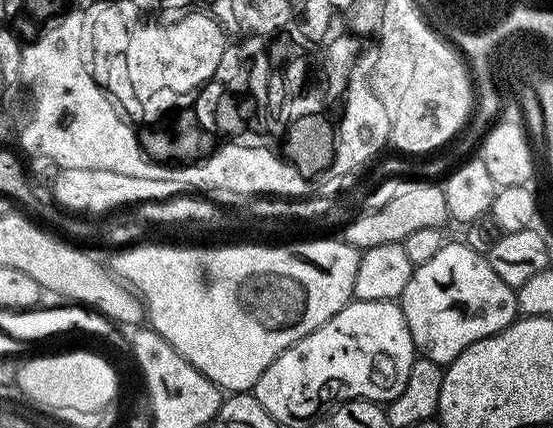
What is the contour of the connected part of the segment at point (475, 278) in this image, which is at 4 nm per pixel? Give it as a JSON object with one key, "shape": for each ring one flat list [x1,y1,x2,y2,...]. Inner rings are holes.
{"shape":[[452,240,445,241,444,246,438,248,438,253,431,260,426,260,426,264,413,269,410,284,406,284,400,293,398,305,406,316,417,351,441,364,453,362,459,354,466,352,466,348,470,348,470,344,502,332,518,317,516,290,508,286,506,280,501,280,494,268,490,268,487,257,481,251,479,254,474,247]]}

